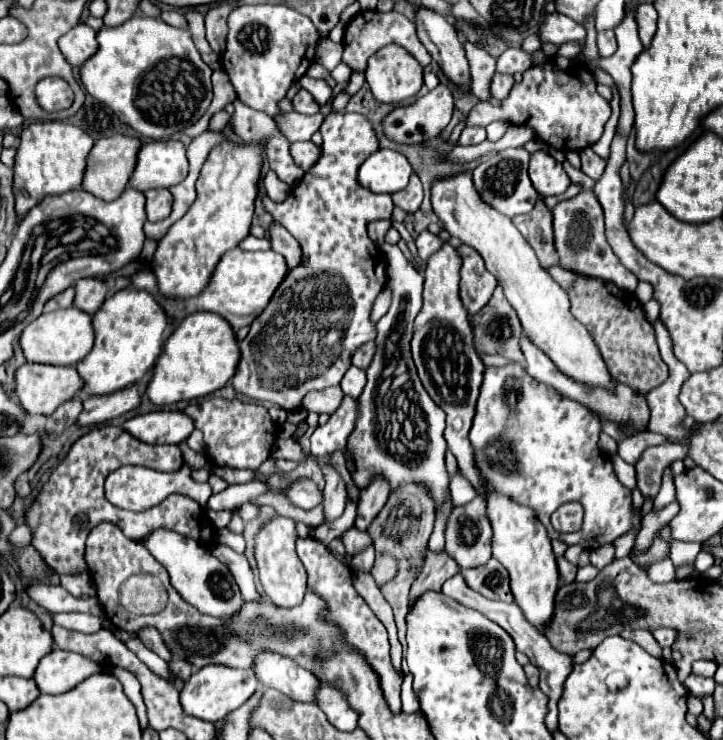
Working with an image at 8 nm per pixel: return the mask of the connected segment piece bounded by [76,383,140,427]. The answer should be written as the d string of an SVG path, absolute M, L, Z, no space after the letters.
M138 383L124 389L124 391L116 391L116 393L110 393L110 395L86 397L84 399L84 411L76 419L76 425L84 427L84 425L106 423L106 421L110 421L114 417L120 417L122 413L138 407L138 403L140 403Z

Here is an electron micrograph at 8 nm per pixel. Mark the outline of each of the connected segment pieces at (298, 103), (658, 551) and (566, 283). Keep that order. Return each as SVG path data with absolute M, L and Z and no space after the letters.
M300 89L296 93L296 97L292 99L292 107L294 107L296 113L304 113L304 115L314 115L314 113L320 111L320 107L312 99L312 95L308 91L304 91L304 89Z
M658 532L654 536L653 543L650 547L650 551L646 555L640 555L640 557L632 557L638 565L646 565L646 563L652 563L652 561L658 561L662 557L668 555L668 543L659 538Z
M548 267L548 273L560 283L560 287L564 289L564 291L568 291L572 285L574 285L574 281L576 281L576 275L574 273L570 273L570 271L562 271L560 267Z

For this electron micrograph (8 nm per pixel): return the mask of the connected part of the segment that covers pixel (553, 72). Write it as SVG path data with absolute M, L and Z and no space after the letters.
M552 57L544 65L530 67L524 73L524 79L512 87L508 99L504 99L500 107L478 101L474 109L466 115L466 125L486 127L496 119L504 119L512 125L532 127L538 139L560 151L582 151L602 137L610 113L610 103L598 95L594 75L584 63L578 63L578 59Z

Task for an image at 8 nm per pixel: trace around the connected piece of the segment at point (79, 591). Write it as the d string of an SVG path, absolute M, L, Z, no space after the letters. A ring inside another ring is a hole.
M84 573L84 575L60 575L60 585L78 599L84 597L84 595L96 593L92 577L88 573Z

